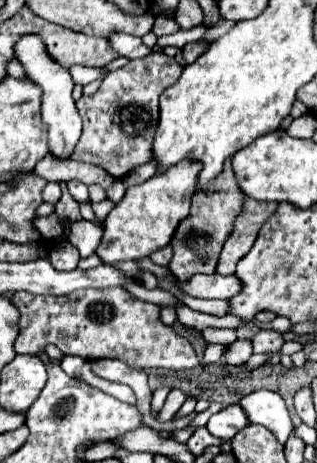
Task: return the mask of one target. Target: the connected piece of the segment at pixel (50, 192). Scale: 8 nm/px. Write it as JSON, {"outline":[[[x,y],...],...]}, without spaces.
{"outline":[[[48,182],[48,186],[44,188],[44,194],[42,194],[44,202],[48,204],[56,204],[60,200],[60,186],[56,182]]]}

